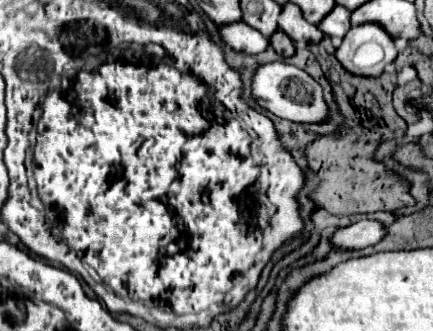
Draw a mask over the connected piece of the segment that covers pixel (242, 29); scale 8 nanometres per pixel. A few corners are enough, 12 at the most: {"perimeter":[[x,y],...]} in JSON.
{"perimeter":[[244,22],[222,26],[226,46],[244,54],[260,54],[270,46]]}

